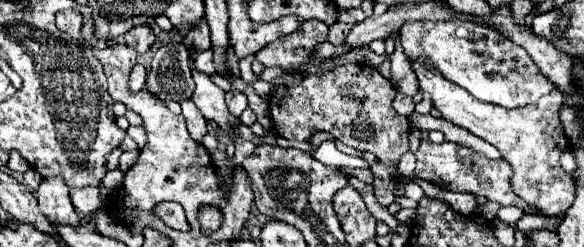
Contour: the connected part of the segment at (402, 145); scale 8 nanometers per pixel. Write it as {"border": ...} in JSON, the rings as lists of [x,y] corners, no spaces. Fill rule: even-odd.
{"border":[[[309,19],[305,21],[295,33],[285,35],[273,43],[269,43],[269,47],[263,47],[255,57],[263,63],[263,65],[281,65],[285,67],[289,73],[293,71],[301,71],[305,73],[305,79],[301,85],[279,85],[275,89],[275,93],[269,99],[269,111],[273,117],[273,131],[277,135],[281,135],[287,141],[307,141],[313,133],[317,131],[329,131],[335,139],[339,139],[341,143],[349,147],[355,147],[360,151],[375,153],[377,157],[381,157],[383,163],[395,161],[399,163],[399,157],[409,149],[409,119],[395,113],[395,109],[391,107],[397,91],[395,87],[389,83],[389,79],[385,79],[375,67],[371,65],[363,65],[363,63],[351,63],[351,65],[343,65],[343,67],[333,67],[333,69],[325,69],[323,61],[315,61],[312,58],[312,50],[318,43],[327,40],[329,27],[318,19]]]}

